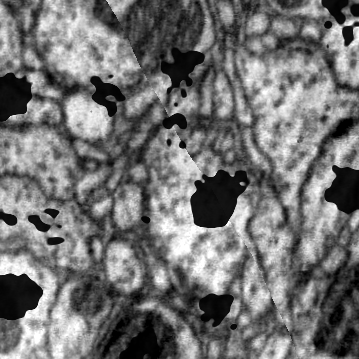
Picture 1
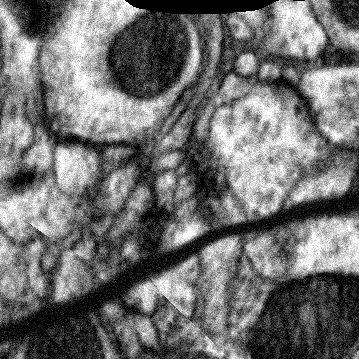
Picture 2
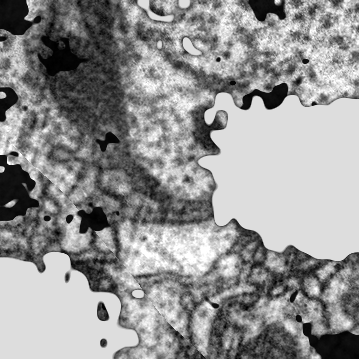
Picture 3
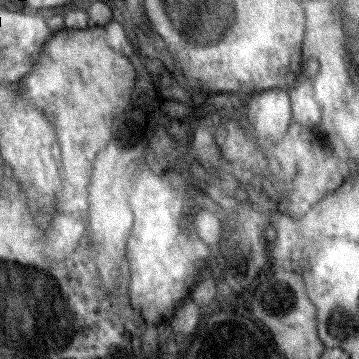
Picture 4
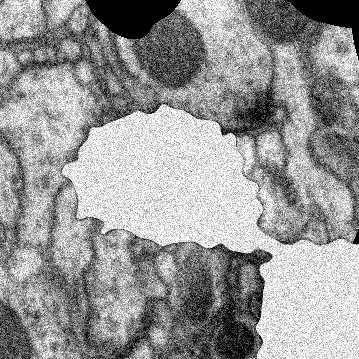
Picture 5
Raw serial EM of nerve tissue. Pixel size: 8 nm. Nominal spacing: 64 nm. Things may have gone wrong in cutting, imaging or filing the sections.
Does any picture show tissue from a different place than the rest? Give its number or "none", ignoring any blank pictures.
3

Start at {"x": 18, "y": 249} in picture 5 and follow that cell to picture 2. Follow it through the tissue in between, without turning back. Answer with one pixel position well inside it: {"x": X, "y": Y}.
{"x": 267, "y": 259}

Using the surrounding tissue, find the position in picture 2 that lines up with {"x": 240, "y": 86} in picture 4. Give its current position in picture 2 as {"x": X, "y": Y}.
{"x": 105, "y": 135}

